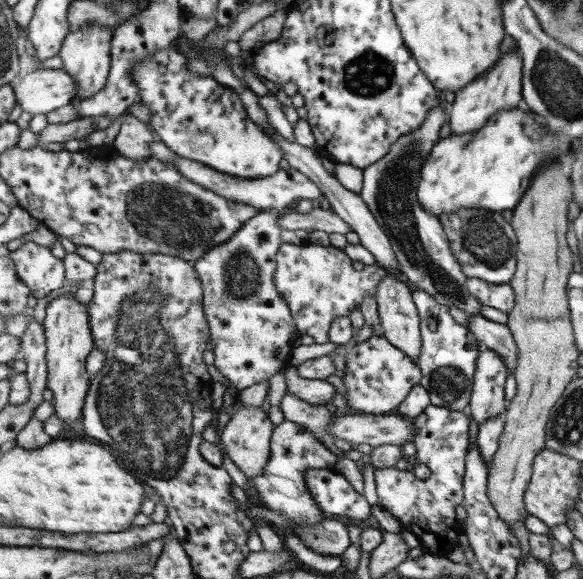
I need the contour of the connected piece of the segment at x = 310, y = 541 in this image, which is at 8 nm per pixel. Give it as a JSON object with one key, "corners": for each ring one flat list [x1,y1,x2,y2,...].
{"corners":[[328,516,321,526,301,526,295,528,295,533,311,550,318,550,321,554,342,556,352,545,349,540,349,524]]}

